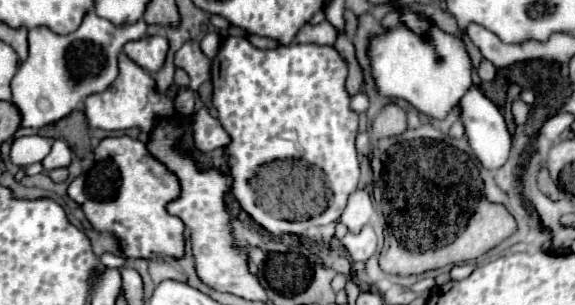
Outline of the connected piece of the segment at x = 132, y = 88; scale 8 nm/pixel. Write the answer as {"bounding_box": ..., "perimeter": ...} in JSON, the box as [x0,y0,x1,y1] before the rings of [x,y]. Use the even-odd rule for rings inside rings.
{"bounding_box":[84,53,174,131],"perimeter":[[[124,53],[118,57],[118,79],[102,93],[88,95],[84,99],[84,115],[92,127],[100,127],[106,131],[114,129],[130,129],[140,127],[142,131],[150,131],[156,117],[170,117],[174,113],[174,103],[168,97],[160,97],[154,87],[154,79],[148,71],[128,59]]]}

